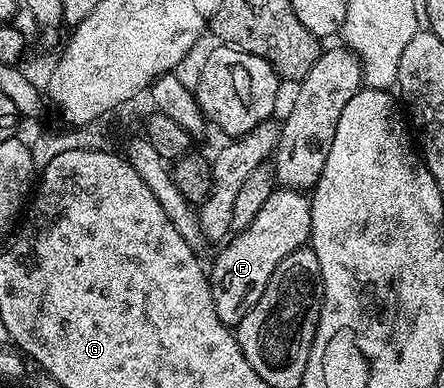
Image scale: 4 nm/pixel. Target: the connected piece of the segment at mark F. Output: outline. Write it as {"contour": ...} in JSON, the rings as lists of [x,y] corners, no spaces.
{"contour":[[[278,188],[271,196],[267,196],[267,204],[263,204],[263,208],[259,208],[259,216],[255,216],[255,220],[251,220],[251,224],[247,224],[247,228],[236,231],[224,243],[220,247],[222,250],[218,252],[217,259],[213,262],[213,267],[211,265],[208,267],[209,287],[211,296],[215,300],[215,312],[219,316],[219,320],[223,320],[225,326],[236,327],[237,323],[243,320],[243,316],[247,316],[247,312],[251,312],[251,308],[255,308],[255,304],[259,304],[259,296],[263,296],[263,292],[267,288],[267,280],[271,280],[271,272],[275,272],[279,260],[283,260],[283,256],[306,245],[310,241],[312,233],[311,198],[308,193]]]}

